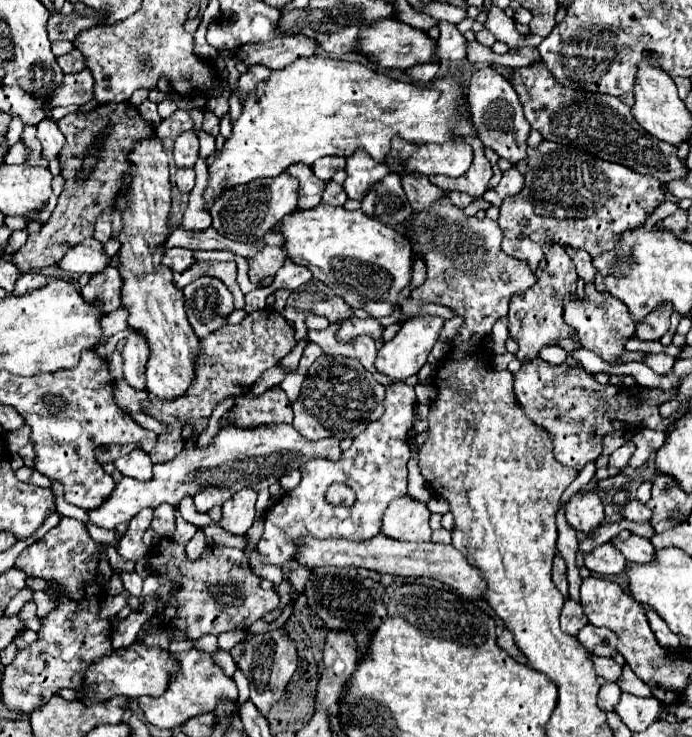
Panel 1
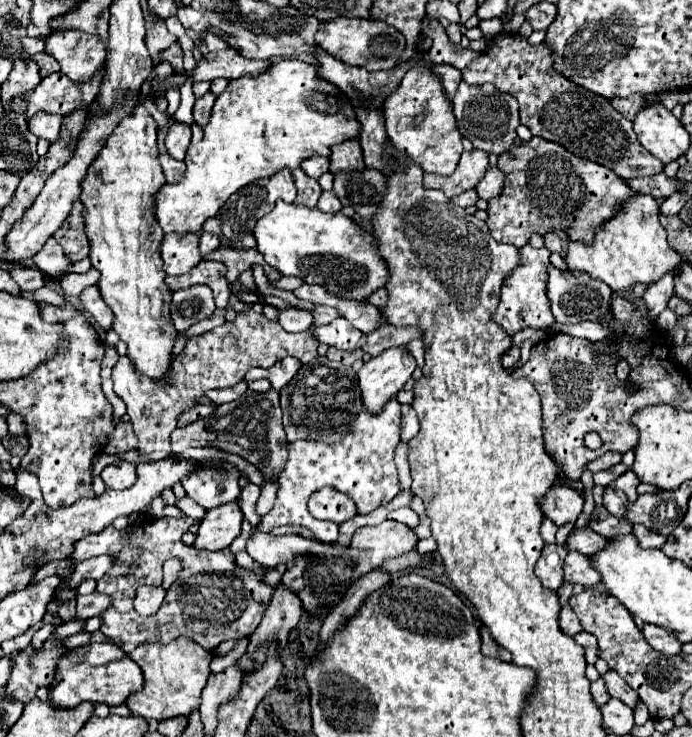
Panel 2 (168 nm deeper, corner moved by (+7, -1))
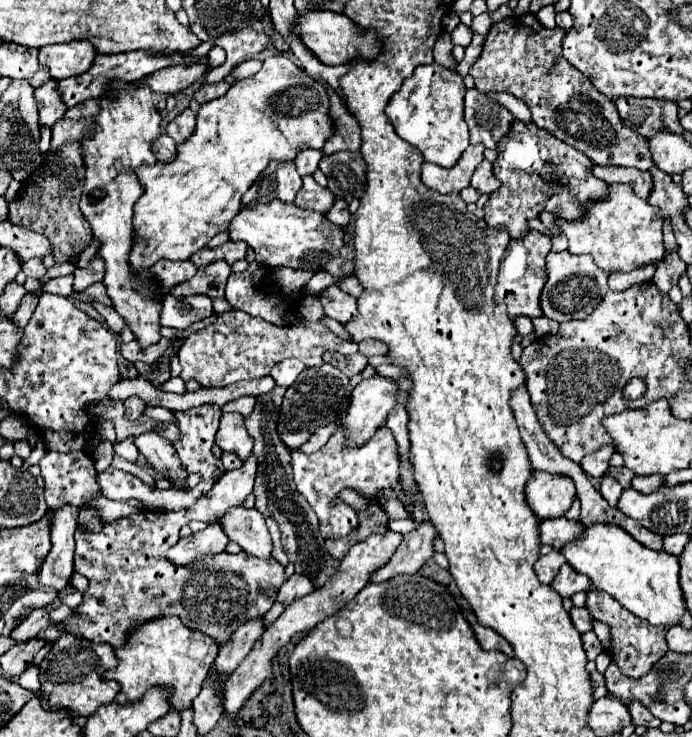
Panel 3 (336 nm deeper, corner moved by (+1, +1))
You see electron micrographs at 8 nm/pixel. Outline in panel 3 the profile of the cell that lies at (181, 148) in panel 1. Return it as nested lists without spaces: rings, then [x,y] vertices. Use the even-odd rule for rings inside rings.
[[[186,108],[166,127],[166,133],[176,141],[176,145],[182,145],[192,137],[195,125],[196,115],[190,108]]]

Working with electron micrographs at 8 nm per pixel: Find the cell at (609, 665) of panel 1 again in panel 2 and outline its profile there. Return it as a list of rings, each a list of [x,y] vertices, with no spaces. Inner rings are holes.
[[[608,671],[604,675],[604,681],[606,681],[606,687],[608,687],[608,693],[612,697],[618,697],[622,703],[630,705],[636,709],[638,705],[638,695],[634,691],[630,691],[630,687],[626,687],[626,681],[622,677],[618,677],[616,671]]]

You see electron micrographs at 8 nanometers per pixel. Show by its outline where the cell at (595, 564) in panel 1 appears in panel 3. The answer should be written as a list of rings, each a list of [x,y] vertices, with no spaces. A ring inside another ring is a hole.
[[[568,563],[562,565],[560,573],[550,583],[550,587],[554,587],[562,597],[572,597],[578,591],[588,591],[590,585],[592,585],[592,581],[588,577],[584,577],[582,573],[578,573],[576,569],[572,569],[572,565],[568,565]]]

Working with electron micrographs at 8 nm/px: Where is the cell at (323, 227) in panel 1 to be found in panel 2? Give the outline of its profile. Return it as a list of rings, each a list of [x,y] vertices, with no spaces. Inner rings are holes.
[[[278,201],[274,209],[254,225],[252,235],[256,237],[258,253],[262,253],[270,267],[278,269],[282,275],[302,277],[310,285],[322,285],[332,295],[366,301],[372,291],[388,281],[388,271],[378,255],[372,233],[362,231],[342,213],[332,215],[320,209]]]

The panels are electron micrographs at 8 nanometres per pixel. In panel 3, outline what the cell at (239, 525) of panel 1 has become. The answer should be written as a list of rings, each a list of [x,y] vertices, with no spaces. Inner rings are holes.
[[[212,523],[204,531],[196,531],[190,537],[180,539],[172,549],[168,549],[168,559],[176,561],[176,565],[186,565],[198,555],[222,553],[228,543],[230,539],[220,527],[220,523]]]

